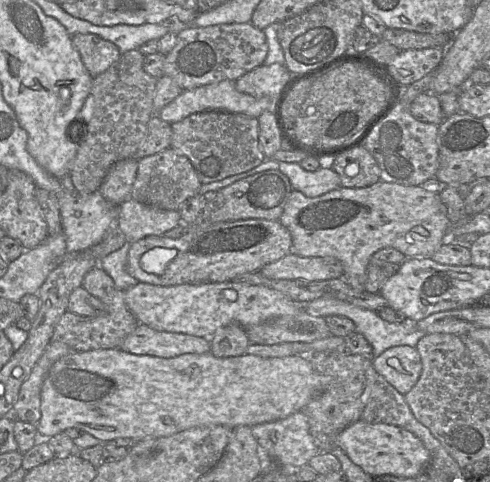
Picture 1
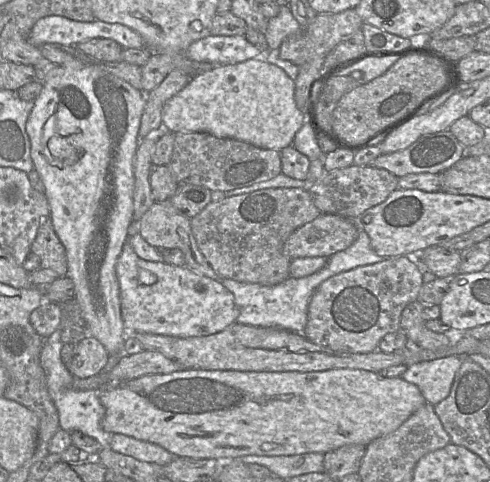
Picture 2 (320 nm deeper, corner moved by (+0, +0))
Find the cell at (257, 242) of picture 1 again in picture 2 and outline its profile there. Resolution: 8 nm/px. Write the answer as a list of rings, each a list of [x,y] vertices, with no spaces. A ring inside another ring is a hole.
[[[320,214],[288,237],[283,252],[291,258],[329,258],[351,246],[357,237],[358,228],[350,219],[334,214]]]

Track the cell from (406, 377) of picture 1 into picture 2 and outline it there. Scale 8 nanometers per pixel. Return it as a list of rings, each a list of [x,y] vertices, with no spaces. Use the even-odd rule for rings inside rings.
[[[450,355],[410,364],[401,378],[416,385],[426,402],[434,406],[449,395],[463,357]]]

